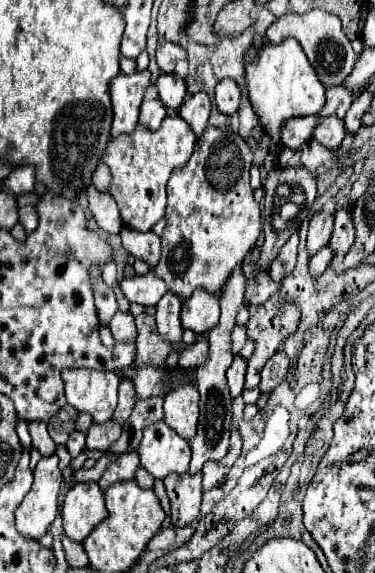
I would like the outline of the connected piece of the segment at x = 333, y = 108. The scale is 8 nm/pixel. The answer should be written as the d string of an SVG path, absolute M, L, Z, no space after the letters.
M344 84L340 86L332 86L326 90L326 106L322 108L320 116L338 116L338 118L344 118L350 102L354 100L354 96L350 96L350 92L346 90Z

